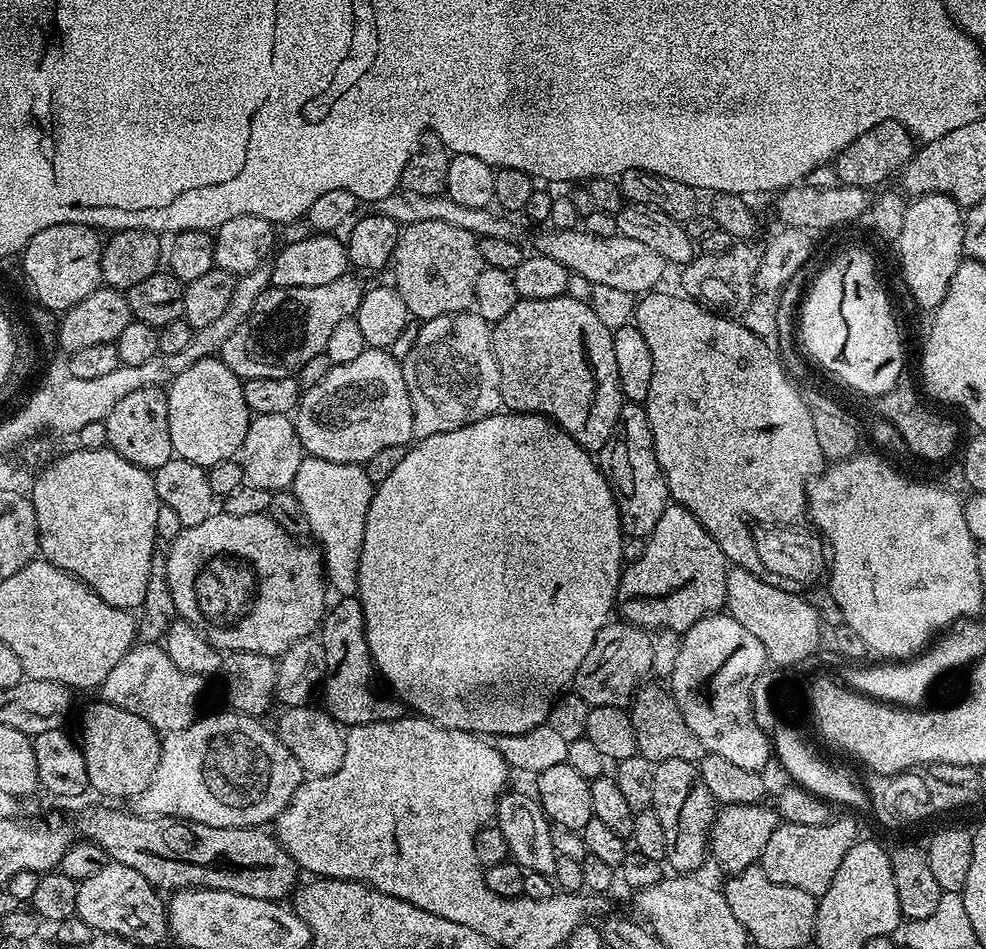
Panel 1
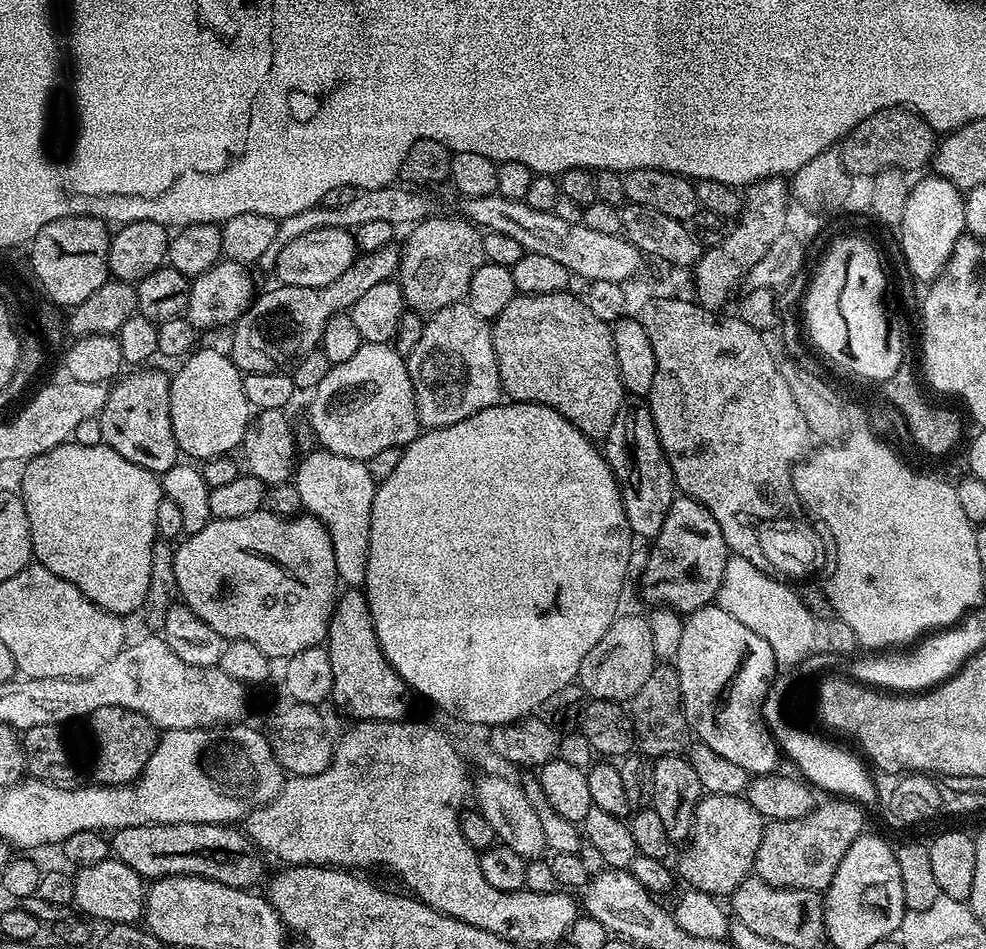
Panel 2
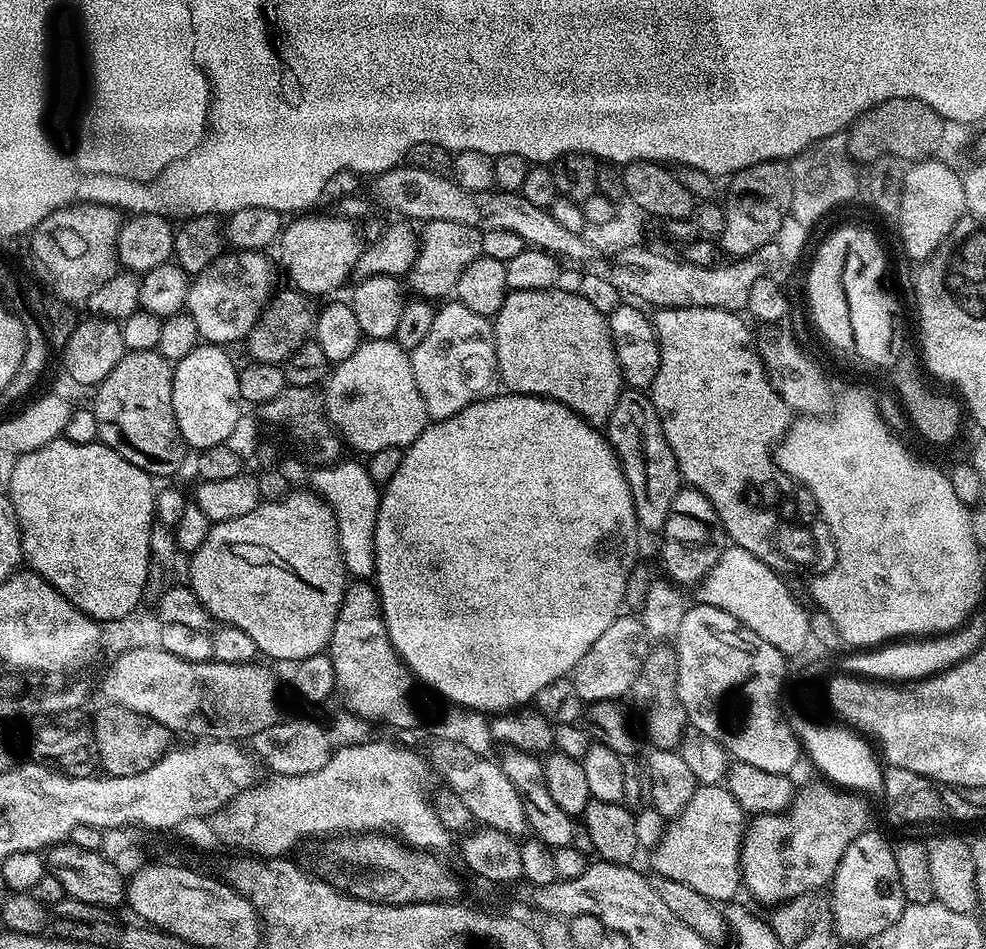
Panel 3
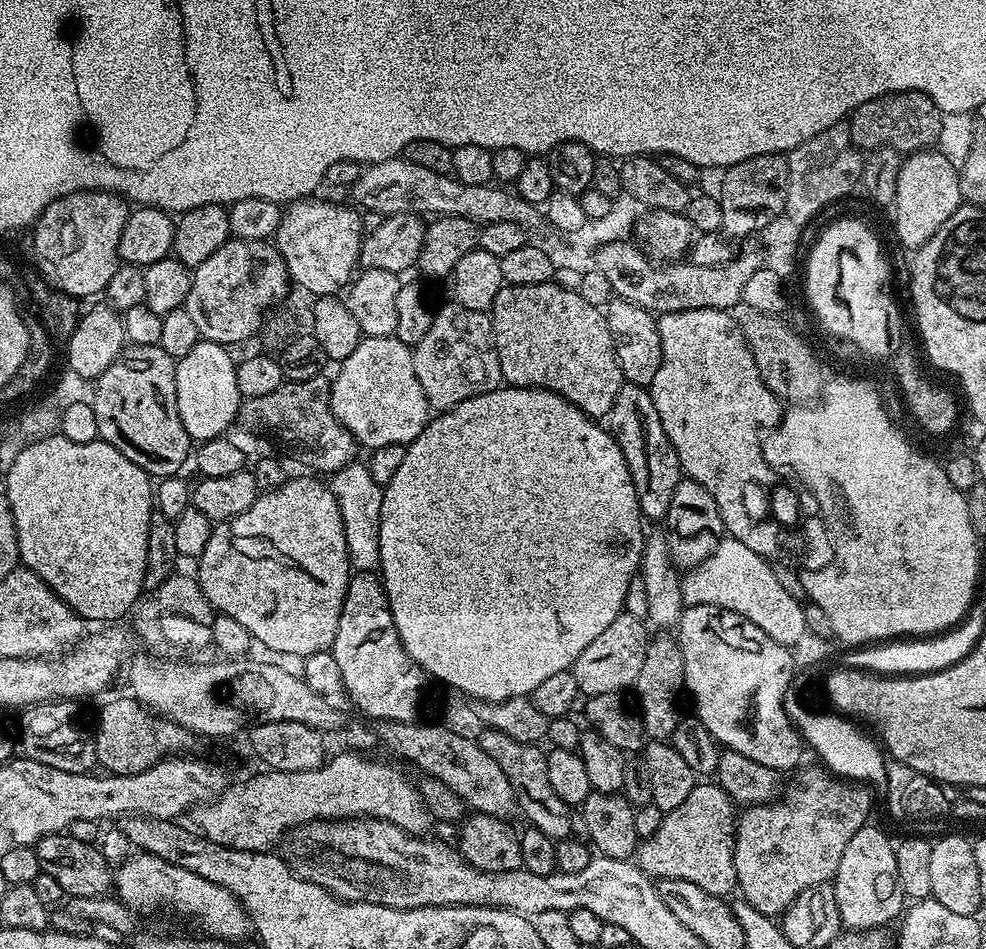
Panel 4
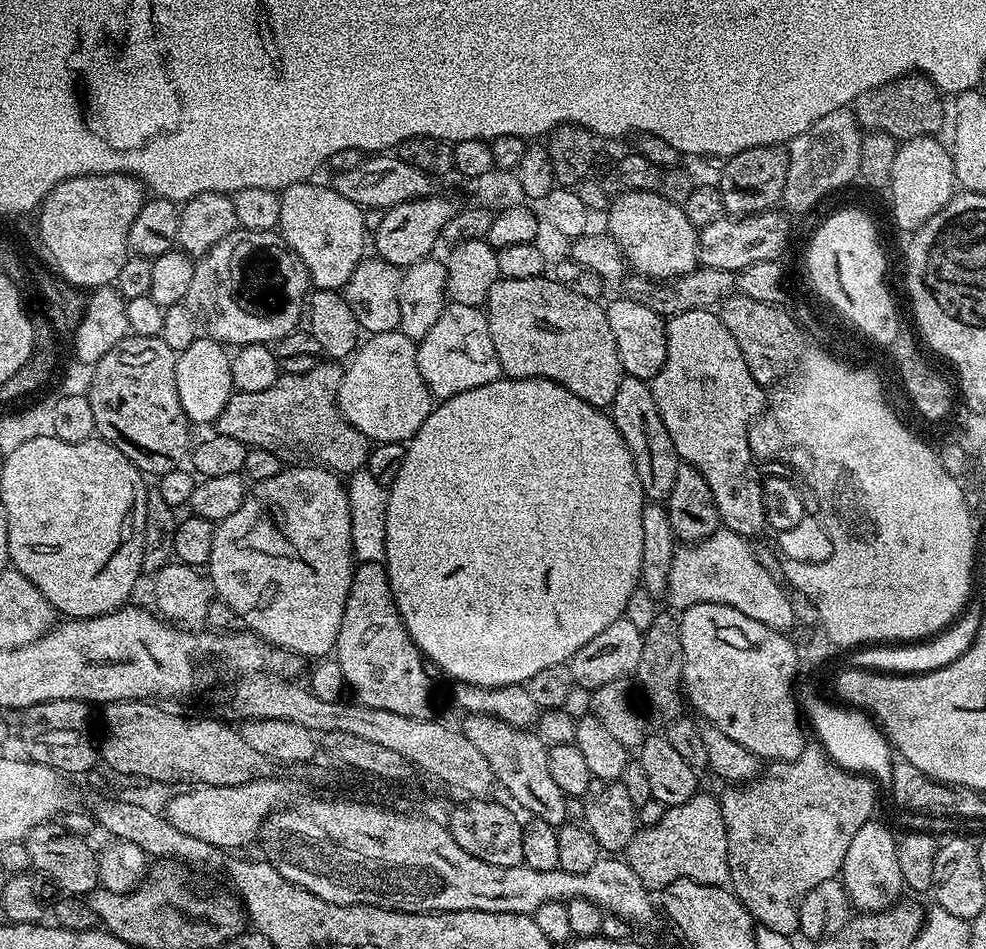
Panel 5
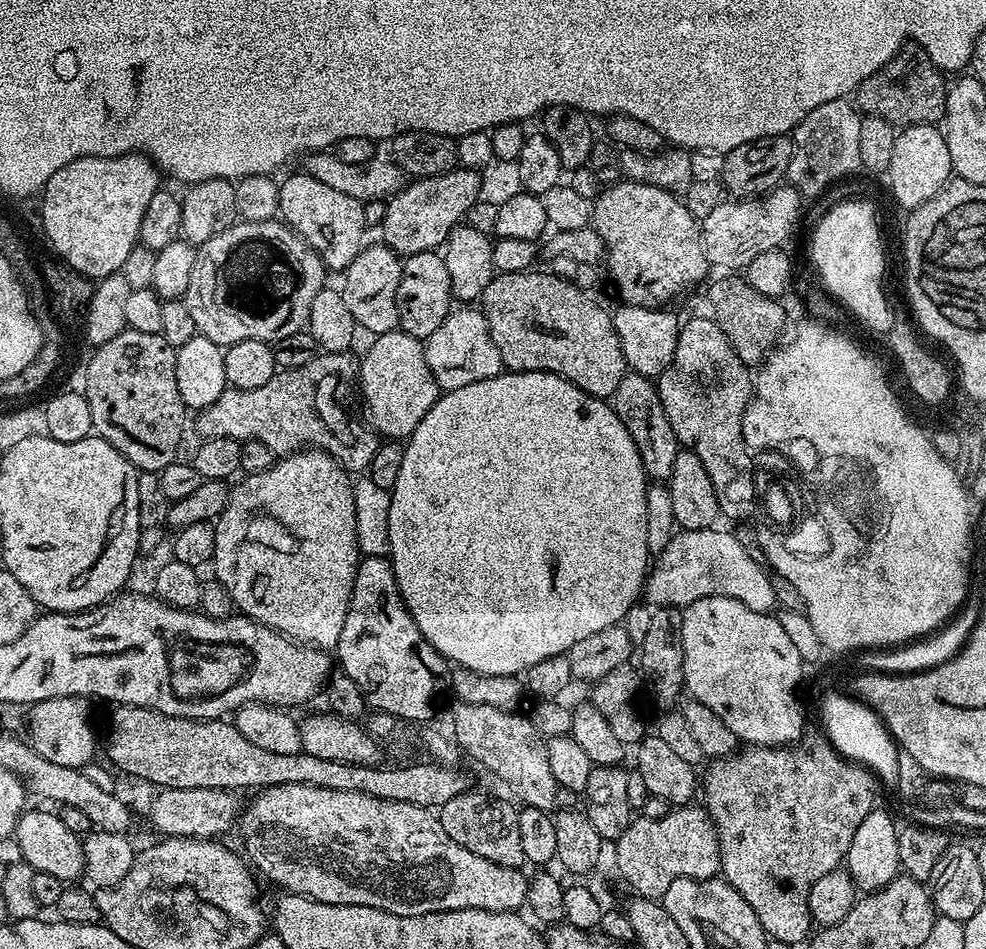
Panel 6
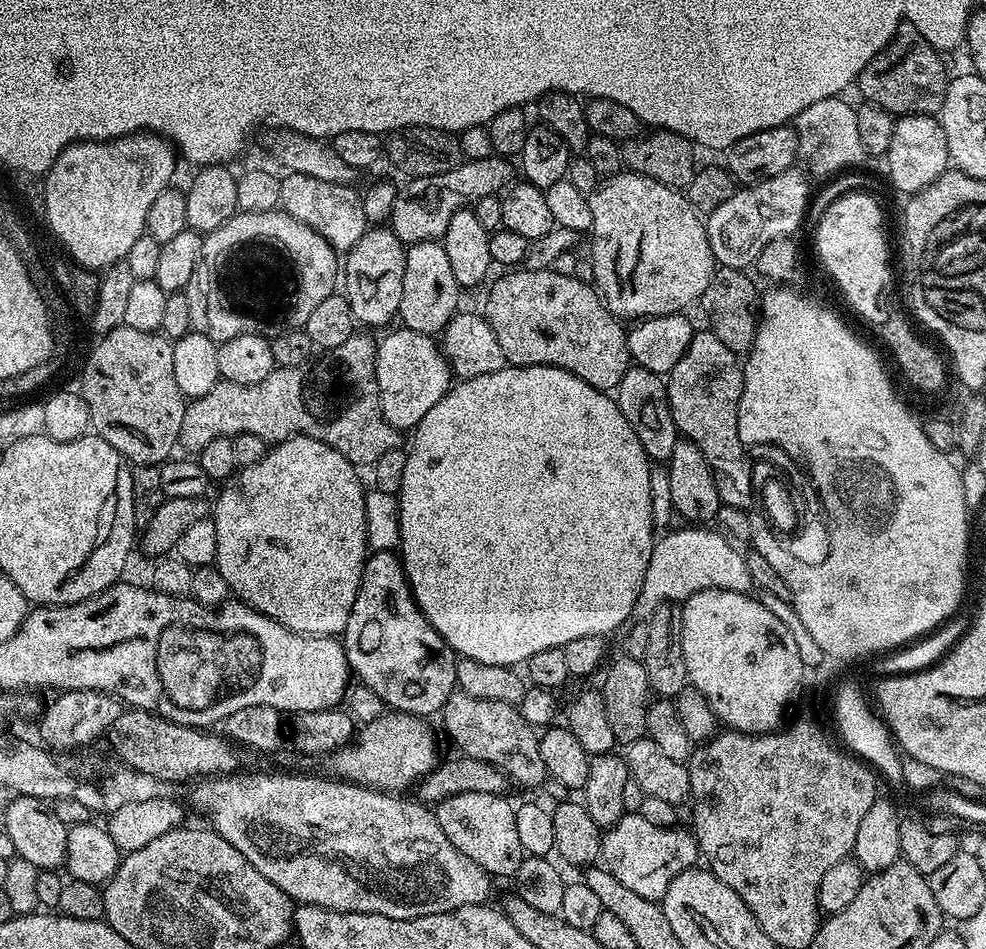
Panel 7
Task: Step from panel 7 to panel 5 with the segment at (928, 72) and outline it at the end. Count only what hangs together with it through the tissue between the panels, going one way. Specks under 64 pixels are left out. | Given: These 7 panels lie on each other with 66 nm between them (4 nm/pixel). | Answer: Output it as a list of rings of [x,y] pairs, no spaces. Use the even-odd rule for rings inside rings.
[[[909,74],[862,94],[856,99],[854,113],[861,129],[885,132],[897,142],[903,142],[939,133],[939,128],[944,124],[944,104],[940,99],[940,89],[927,76]]]

